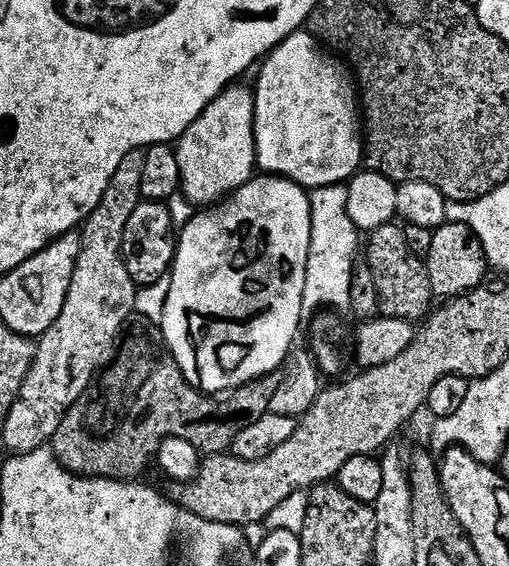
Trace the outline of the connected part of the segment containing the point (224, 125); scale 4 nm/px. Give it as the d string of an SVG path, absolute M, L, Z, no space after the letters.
M229 85L223 93L175 140L179 190L200 209L215 205L246 185L258 171L254 137L254 105L251 86Z

